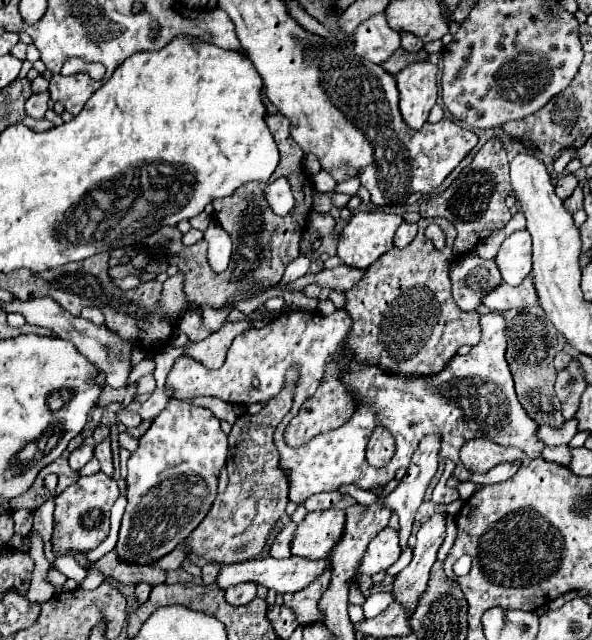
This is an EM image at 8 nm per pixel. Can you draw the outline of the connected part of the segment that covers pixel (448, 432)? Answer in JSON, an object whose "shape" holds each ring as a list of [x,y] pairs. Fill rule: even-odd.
{"shape":[[[487,313],[487,315],[481,315],[479,325],[481,325],[481,341],[471,349],[471,353],[463,355],[463,357],[455,355],[447,363],[447,367],[441,373],[437,373],[435,377],[387,377],[387,373],[383,373],[381,369],[375,369],[373,365],[355,365],[355,361],[353,361],[351,373],[345,373],[343,381],[349,385],[351,391],[363,395],[363,403],[359,405],[359,409],[353,413],[353,417],[343,425],[343,431],[339,431],[339,433],[321,433],[321,435],[313,437],[309,443],[301,445],[299,449],[291,449],[287,443],[283,443],[285,423],[281,423],[277,429],[275,443],[279,449],[279,469],[283,469],[287,473],[289,501],[305,503],[305,499],[315,495],[315,493],[337,491],[341,485],[349,485],[349,483],[353,483],[361,489],[383,489],[395,477],[395,471],[399,467],[407,467],[411,463],[411,453],[415,453],[419,441],[427,433],[439,433],[441,435],[443,445],[441,445],[439,459],[453,459],[457,463],[455,473],[453,473],[453,477],[457,481],[473,481],[477,484],[493,485],[511,478],[521,465],[519,460],[502,462],[485,474],[471,473],[461,463],[459,451],[473,437],[485,437],[485,439],[491,439],[499,445],[515,445],[515,447],[523,449],[531,459],[541,457],[545,443],[539,443],[539,439],[537,439],[539,425],[531,417],[527,417],[525,409],[521,407],[521,403],[515,395],[515,389],[513,389],[513,377],[511,377],[507,361],[505,361],[505,347],[507,347],[505,319],[499,313]],[[377,425],[383,425],[395,437],[395,455],[385,467],[379,467],[379,469],[371,467],[365,461],[365,447],[367,447],[369,435],[373,433],[373,429]]]}

